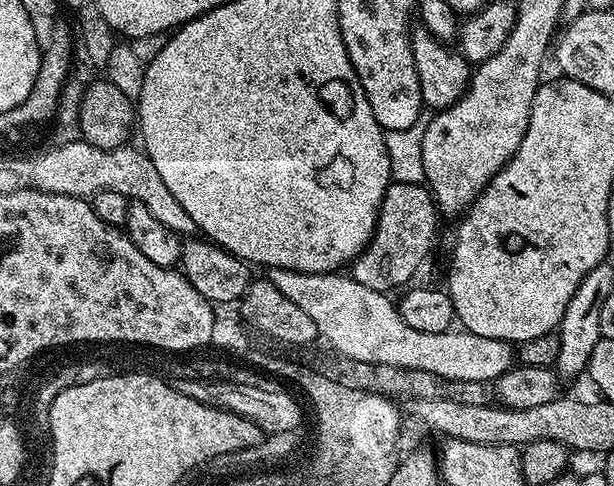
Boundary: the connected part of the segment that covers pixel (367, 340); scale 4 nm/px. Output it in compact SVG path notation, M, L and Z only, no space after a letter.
M271 267L267 278L283 297L311 316L318 336L326 339L334 347L332 350L346 359L397 366L403 370L426 370L455 381L490 384L514 366L514 348L498 339L479 337L464 329L448 329L443 333L423 333L413 329L386 292L359 285L352 274L299 273L295 269Z

